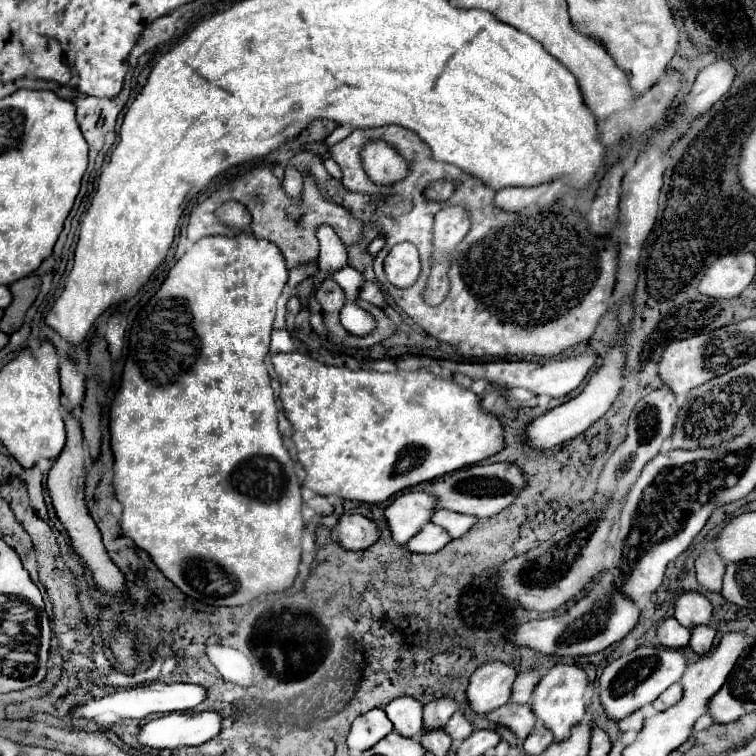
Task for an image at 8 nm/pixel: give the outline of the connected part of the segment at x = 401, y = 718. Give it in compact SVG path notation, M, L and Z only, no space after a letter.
M400 696L392 700L386 708L388 720L394 724L394 732L402 736L416 736L422 732L422 702L410 696Z

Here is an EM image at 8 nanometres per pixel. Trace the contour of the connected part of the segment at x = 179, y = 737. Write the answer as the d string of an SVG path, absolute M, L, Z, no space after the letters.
M174 712L142 726L138 740L150 748L200 746L222 730L218 712Z

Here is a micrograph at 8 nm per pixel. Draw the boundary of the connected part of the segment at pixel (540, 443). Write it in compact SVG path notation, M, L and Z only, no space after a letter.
M616 340L616 344L608 350L602 368L596 374L592 374L592 378L586 384L586 388L576 398L572 398L570 402L566 402L562 406L556 406L554 410L538 416L524 432L526 442L532 448L540 448L540 450L542 448L552 448L556 444L562 444L562 442L578 436L588 426L592 426L600 416L604 416L608 412L610 404L616 400L616 396L620 392L620 386L622 386L622 364L624 364L624 348L620 346L620 340Z

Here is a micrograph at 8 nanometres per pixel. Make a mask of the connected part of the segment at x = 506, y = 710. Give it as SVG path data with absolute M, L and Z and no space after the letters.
M504 704L502 708L496 708L492 712L488 712L486 716L488 720L508 726L520 740L524 740L524 736L528 736L528 732L532 732L532 728L536 726L536 716L532 714L530 704Z

